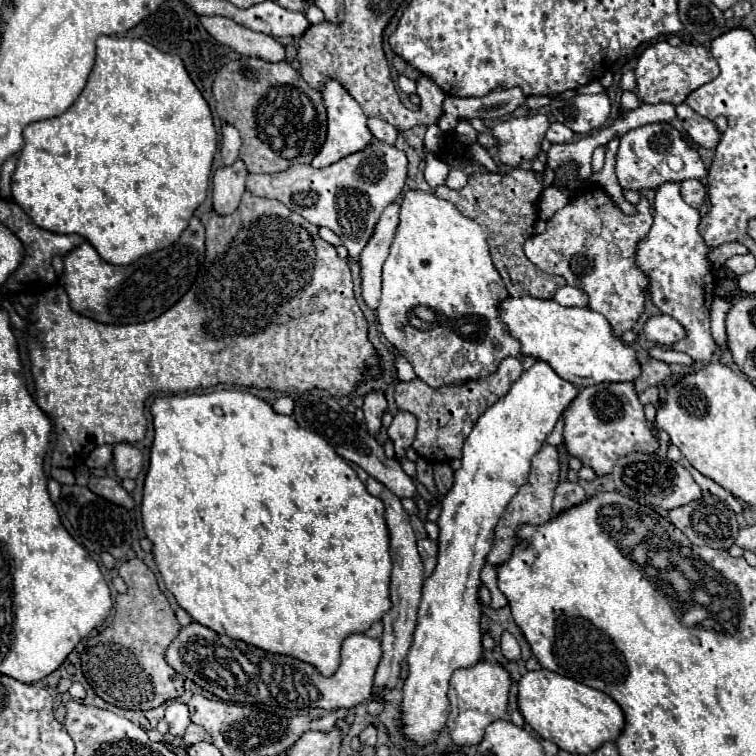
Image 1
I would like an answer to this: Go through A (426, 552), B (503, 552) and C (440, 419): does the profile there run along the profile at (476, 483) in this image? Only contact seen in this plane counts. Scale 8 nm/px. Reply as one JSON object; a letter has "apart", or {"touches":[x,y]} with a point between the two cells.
{"A":{"touches":[436,561]},"B":{"touches":[510,501]},"C":{"touches":[485,410]}}

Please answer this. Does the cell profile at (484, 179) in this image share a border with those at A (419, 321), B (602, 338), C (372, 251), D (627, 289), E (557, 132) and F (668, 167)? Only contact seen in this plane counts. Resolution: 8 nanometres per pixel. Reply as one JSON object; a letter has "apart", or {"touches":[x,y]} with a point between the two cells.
{"A":{"touches":[485,237]},"B":{"touches":[531,296]},"C":"apart","D":{"touches":[539,266]},"E":"apart","F":"apart"}

